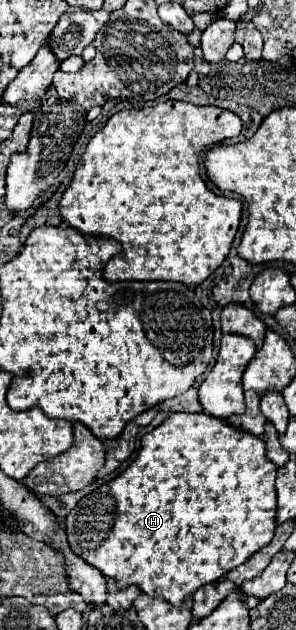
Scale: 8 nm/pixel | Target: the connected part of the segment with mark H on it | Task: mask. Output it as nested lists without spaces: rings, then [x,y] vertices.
[[[174,413],[170,415],[160,427],[146,433],[142,437],[142,447],[138,457],[112,481],[104,483],[102,487],[94,489],[90,495],[82,497],[80,503],[68,513],[66,517],[66,533],[68,543],[76,555],[80,555],[86,563],[100,569],[104,577],[116,579],[116,587],[124,589],[128,585],[138,585],[146,595],[160,597],[172,605],[180,605],[182,599],[190,593],[194,593],[198,587],[218,581],[222,575],[226,575],[230,569],[242,565],[252,553],[268,545],[276,531],[276,491],[274,491],[274,479],[276,479],[278,467],[266,457],[266,445],[260,437],[248,435],[236,427],[232,427],[228,421],[212,417],[208,413]]]

